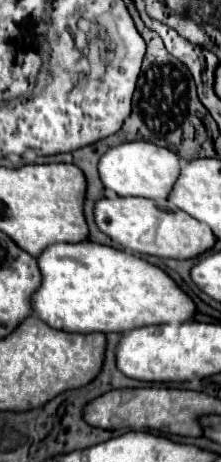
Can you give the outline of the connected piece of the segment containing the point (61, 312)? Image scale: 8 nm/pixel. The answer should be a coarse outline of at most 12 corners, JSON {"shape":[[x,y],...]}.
{"shape":[[57,243],[35,315],[61,331],[185,323],[163,269],[107,245]]}

